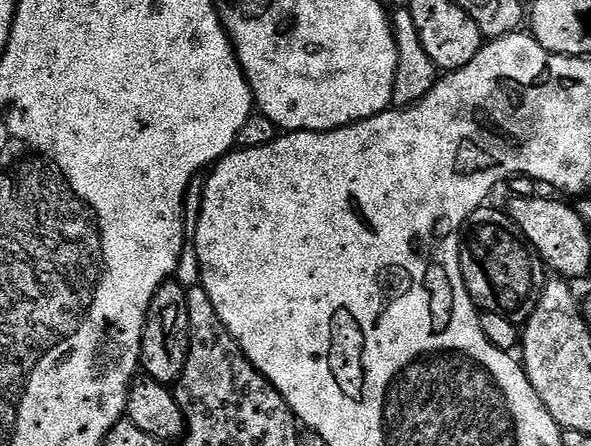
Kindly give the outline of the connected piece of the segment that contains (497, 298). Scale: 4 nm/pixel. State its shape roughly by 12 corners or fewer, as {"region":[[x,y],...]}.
{"region":[[503,209],[475,210],[460,267],[485,314],[523,324],[546,267]]}

